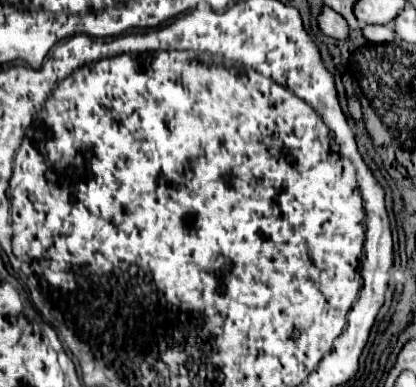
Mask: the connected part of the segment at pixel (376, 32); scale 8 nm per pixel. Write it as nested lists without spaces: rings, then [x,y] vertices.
[[[364,26],[362,30],[362,36],[366,40],[372,40],[372,42],[390,42],[394,40],[394,30],[392,26]]]

